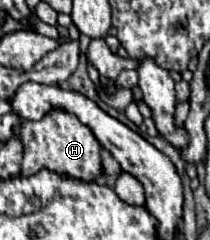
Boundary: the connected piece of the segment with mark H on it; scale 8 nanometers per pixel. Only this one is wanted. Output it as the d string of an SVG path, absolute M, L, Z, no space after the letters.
M50 110L38 122L22 122L22 144L26 144L22 174L30 176L38 172L38 168L50 168L52 172L66 172L70 176L78 176L80 180L96 180L102 174L102 158L100 144L92 130L84 126L74 114L66 110Z

